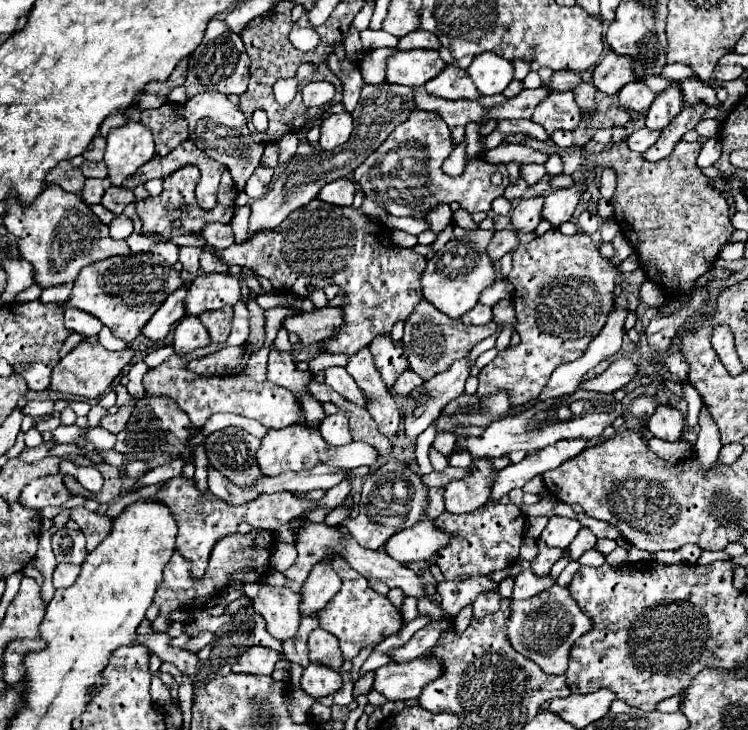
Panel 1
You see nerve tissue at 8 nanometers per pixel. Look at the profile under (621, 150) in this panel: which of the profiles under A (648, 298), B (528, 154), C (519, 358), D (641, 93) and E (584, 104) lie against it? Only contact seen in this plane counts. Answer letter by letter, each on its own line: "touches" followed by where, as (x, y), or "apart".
A: touches (657, 285)
B: apart
C: touches (627, 240)
D: apart
E: apart

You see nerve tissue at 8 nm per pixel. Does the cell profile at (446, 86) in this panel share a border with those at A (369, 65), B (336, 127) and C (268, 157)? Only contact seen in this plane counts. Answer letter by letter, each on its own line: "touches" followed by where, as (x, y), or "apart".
A: apart
B: apart
C: apart

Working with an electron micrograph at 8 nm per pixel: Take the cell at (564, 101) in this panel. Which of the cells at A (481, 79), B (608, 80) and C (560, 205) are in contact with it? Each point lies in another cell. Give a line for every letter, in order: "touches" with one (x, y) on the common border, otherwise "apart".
A: apart
B: apart
C: apart

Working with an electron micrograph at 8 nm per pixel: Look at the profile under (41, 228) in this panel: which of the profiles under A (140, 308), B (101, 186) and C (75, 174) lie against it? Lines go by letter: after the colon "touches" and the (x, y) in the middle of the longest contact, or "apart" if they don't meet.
A: touches (98, 261)
B: touches (84, 200)
C: touches (62, 188)

